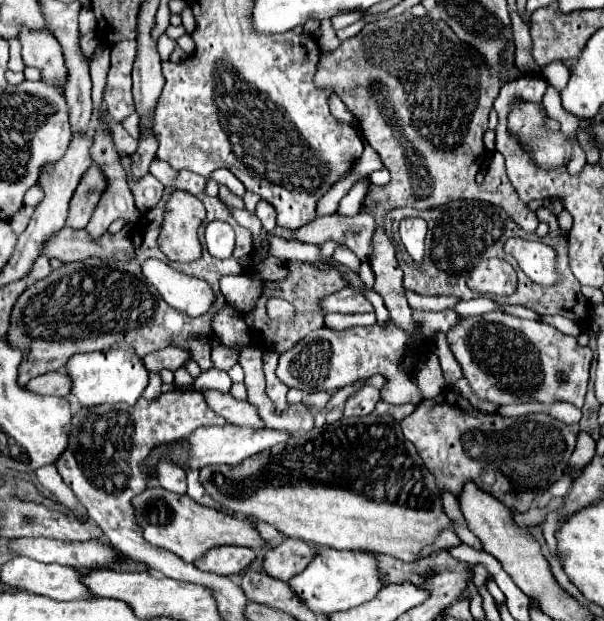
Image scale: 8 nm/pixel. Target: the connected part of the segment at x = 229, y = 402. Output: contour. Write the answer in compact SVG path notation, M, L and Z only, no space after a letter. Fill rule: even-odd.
M205 389L203 397L207 399L207 405L221 417L225 417L229 423L235 425L251 425L251 427L263 427L263 421L259 419L255 407L251 407L247 401L239 401L231 397L229 393L221 393L217 389Z

